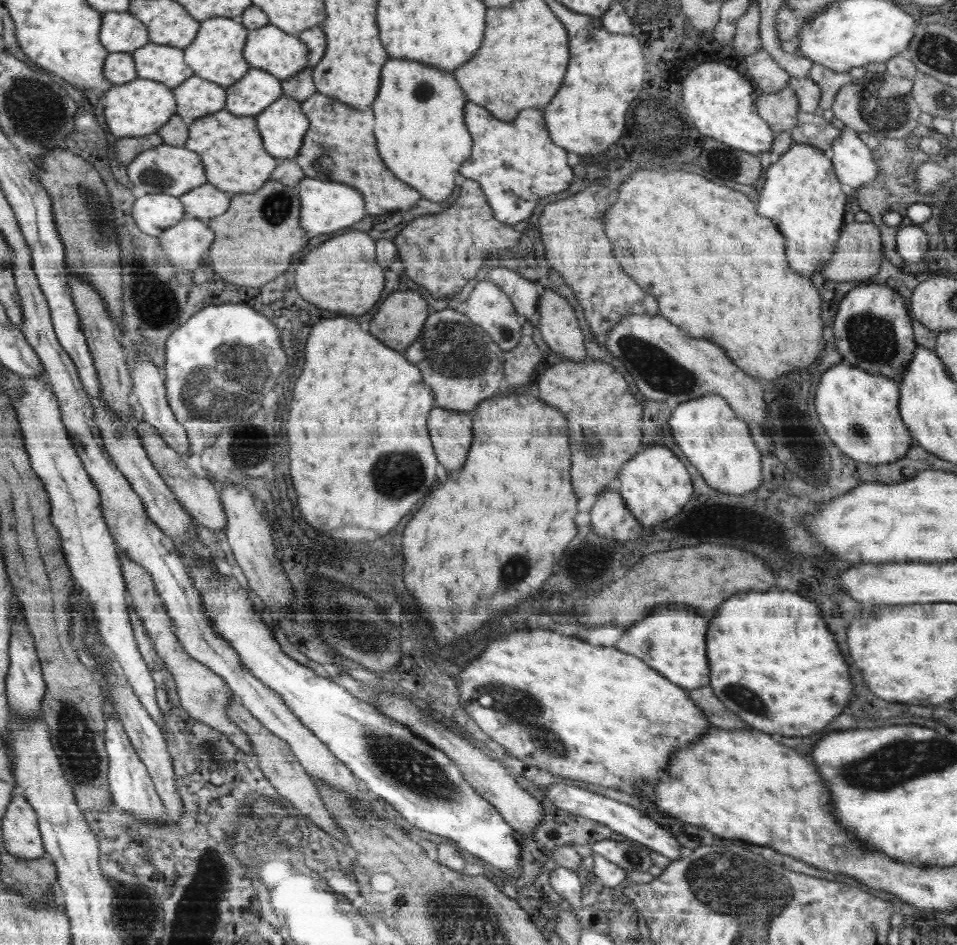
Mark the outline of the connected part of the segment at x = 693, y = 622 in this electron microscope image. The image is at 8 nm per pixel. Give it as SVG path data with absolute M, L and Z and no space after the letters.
M658 610L640 620L640 624L634 624L614 647L622 652L632 652L684 690L697 689L710 684L706 630L708 622L702 616L694 616L686 610Z

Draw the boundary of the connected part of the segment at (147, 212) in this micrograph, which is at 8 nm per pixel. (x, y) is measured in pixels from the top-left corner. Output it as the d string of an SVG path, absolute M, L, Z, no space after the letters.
M166 193L150 194L134 200L133 213L139 228L159 237L184 220L187 209L181 197Z

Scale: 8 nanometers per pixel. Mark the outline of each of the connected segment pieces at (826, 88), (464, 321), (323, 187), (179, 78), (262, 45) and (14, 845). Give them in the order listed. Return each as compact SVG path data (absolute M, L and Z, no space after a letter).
M818 63L812 64L808 77L822 89L822 102L819 106L823 109L830 109L840 88L854 81L849 73L838 72Z
M447 307L434 311L423 325L419 338L406 352L412 364L420 364L424 383L435 389L438 408L472 411L492 394L498 394L498 386L504 376L502 356L505 354L480 325L456 309Z
M305 177L296 184L300 192L302 200L302 210L300 222L302 227L308 231L308 236L318 236L318 234L332 234L338 232L342 228L348 228L356 222L360 222L366 212L364 212L365 197L363 193L354 190L346 184L338 184L338 182L324 182L318 178Z
M151 42L134 52L139 68L139 78L158 80L178 88L195 75L195 69L187 63L184 48Z
M269 22L247 36L243 57L252 67L273 73L283 82L307 67L310 49L299 37Z
M15 795L4 822L7 851L21 859L42 859L47 852L39 813L27 795Z

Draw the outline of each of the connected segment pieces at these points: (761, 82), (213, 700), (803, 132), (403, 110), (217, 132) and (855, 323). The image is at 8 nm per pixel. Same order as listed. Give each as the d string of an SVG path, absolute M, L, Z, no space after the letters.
M761 48L754 54L736 59L747 66L749 78L760 87L762 93L776 94L787 87L791 76L776 61Z
M121 552L120 558L123 561L123 572L127 578L132 604L141 614L149 634L155 640L160 656L167 662L167 667L175 673L183 706L193 717L220 729L220 732L232 739L232 744L238 746L248 756L256 757L255 746L252 746L251 738L230 717L230 704L234 700L231 685L215 669L210 668L209 665L200 662L200 660L196 660L196 657L193 657L187 651L179 639L175 620L168 612L167 604L159 593L155 577L148 571L148 568L144 568L144 565L132 560L130 556L123 552Z
M800 111L796 126L789 130L792 140L800 144L810 144L816 148L830 151L832 143L841 133L840 129L828 123L823 116Z
M402 58L387 60L383 72L384 88L382 86L379 88L376 100L370 106L375 116L375 138L377 143L380 143L380 156L388 160L388 168L392 168L392 172L396 172L400 180L412 184L412 188L420 188L426 200L442 202L456 188L454 182L456 172L470 158L471 148L474 146L465 120L468 101L464 96L466 93L452 73L424 65L418 60Z
M227 108L208 118L198 119L191 125L191 135L186 146L199 152L204 158L204 164L208 164L209 182L233 195L258 191L269 181L279 162L266 152L255 117L236 116Z
M864 282L844 296L832 328L838 352L848 365L891 377L892 380L902 380L915 356L916 344L910 322L908 308L898 292L886 286Z

